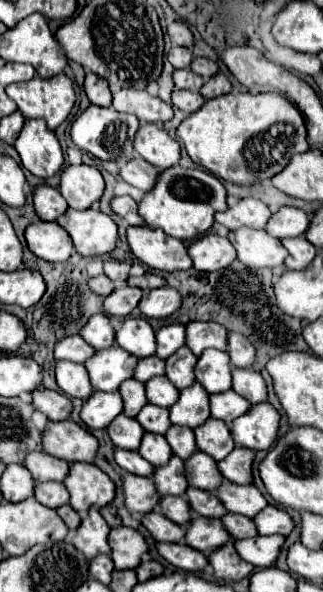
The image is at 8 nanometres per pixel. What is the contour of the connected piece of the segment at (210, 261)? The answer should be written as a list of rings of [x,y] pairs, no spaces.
[[[206,234],[200,240],[192,242],[188,254],[194,262],[194,268],[200,272],[222,270],[236,260],[236,252],[230,246],[228,238],[222,238],[218,234]]]

